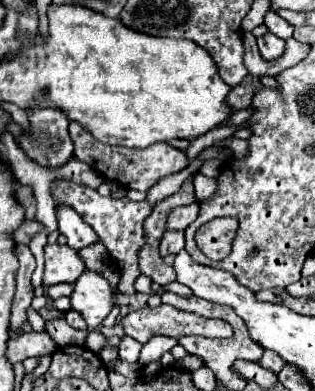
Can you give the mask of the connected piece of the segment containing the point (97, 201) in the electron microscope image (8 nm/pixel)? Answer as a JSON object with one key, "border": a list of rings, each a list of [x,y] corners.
{"border":[[[59,182],[53,184],[53,196],[59,204],[69,204],[73,206],[79,216],[91,224],[91,228],[97,232],[101,242],[107,246],[109,254],[119,266],[121,272],[121,282],[119,290],[125,294],[133,294],[133,282],[139,276],[137,268],[137,252],[143,246],[143,220],[151,214],[151,204],[149,202],[131,202],[129,198],[113,198],[113,196],[101,196],[93,188],[85,188],[81,184],[71,184],[71,182]]]}

